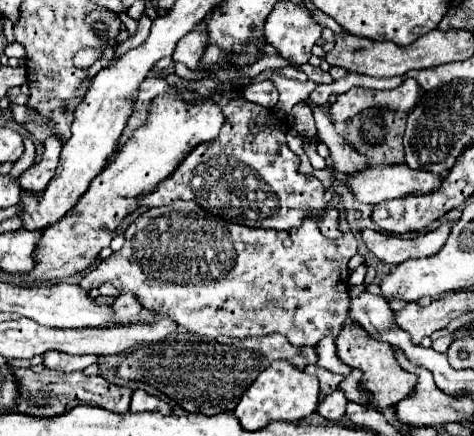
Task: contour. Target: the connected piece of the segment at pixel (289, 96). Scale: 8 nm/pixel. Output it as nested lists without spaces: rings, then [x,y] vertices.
[[[273,76],[271,80],[275,82],[275,86],[279,90],[279,101],[273,111],[282,121],[286,119],[297,102],[301,102],[301,100],[305,102],[309,98],[309,94],[319,86],[313,80],[301,82],[301,80],[289,80],[283,76]]]

